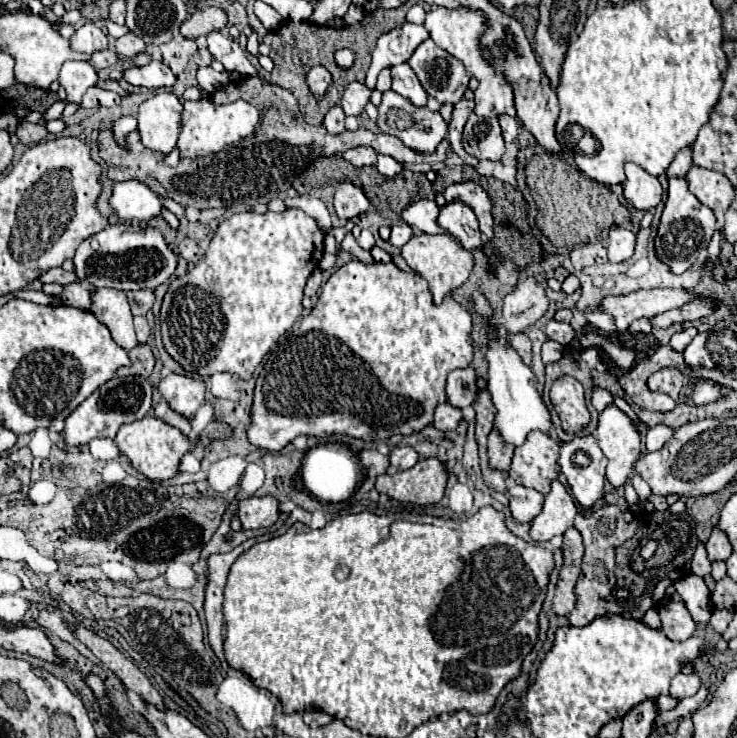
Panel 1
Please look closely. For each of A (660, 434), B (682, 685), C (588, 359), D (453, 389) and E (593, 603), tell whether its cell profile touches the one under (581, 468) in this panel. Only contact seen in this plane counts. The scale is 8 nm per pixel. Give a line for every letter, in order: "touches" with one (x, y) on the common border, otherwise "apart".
A: apart
B: apart
C: touches (586, 435)
D: apart
E: touches (585, 511)

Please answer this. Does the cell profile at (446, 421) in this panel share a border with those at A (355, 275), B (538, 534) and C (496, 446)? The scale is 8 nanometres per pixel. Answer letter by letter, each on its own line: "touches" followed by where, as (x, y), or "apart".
A: touches (434, 410)
B: apart
C: apart

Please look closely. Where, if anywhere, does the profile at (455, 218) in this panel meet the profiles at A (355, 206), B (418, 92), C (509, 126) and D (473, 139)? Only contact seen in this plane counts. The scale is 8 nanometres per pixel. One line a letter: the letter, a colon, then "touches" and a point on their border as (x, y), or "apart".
A: apart
B: apart
C: apart
D: apart

